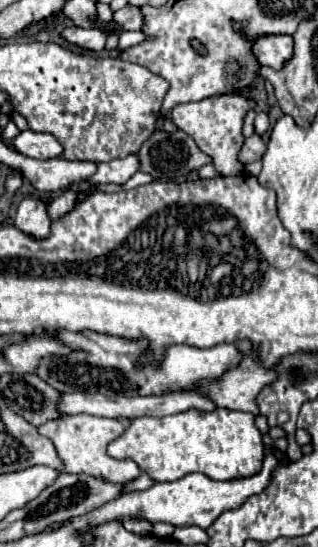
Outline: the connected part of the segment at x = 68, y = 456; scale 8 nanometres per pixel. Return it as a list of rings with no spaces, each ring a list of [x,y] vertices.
[[[89,414],[61,416],[53,422],[39,426],[39,432],[55,444],[57,454],[63,460],[65,470],[69,474],[87,474],[93,478],[105,478],[105,482],[113,482],[113,484],[129,482],[141,474],[139,466],[133,460],[115,460],[115,458],[109,458],[109,454],[107,454],[109,442],[119,438],[123,434],[123,430],[125,430],[125,426],[121,420],[97,418],[97,416],[89,416]]]

